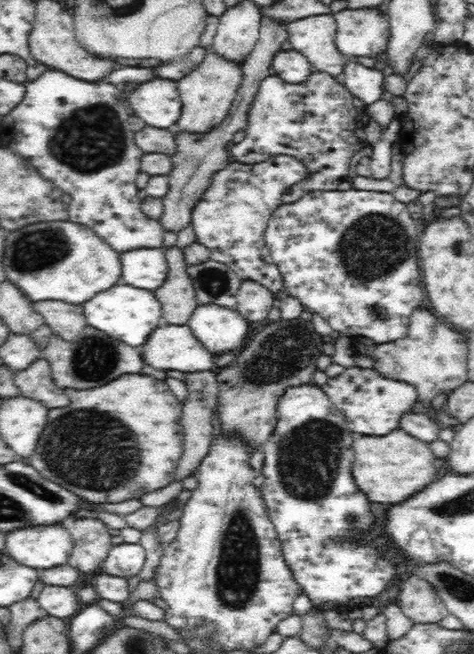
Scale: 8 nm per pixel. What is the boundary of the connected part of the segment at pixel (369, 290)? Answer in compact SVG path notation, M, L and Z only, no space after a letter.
M351 187L338 188L336 190L319 191L315 190L305 194L302 198L291 203L283 203L272 213L267 222L265 230L265 242L268 245L273 264L281 274L281 290L285 290L286 295L296 298L300 304L306 306L308 311L316 312L328 321L332 330L349 337L366 337L375 343L384 344L387 342L398 341L408 334L410 316L416 308L426 305L427 296L424 294L423 286L420 286L420 270L418 270L418 260L416 260L416 244L406 240L406 230L418 230L414 228L418 220L412 219L405 203L402 203L388 192L376 192L370 190L356 190Z

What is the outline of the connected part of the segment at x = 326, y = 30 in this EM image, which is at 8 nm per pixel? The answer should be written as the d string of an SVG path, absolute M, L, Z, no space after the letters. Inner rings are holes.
M315 14L300 19L288 25L288 41L292 44L292 48L304 55L305 60L308 60L309 66L314 72L331 74L339 79L343 74L344 66L348 64L350 58L342 54L335 45L337 32L335 18L331 14Z

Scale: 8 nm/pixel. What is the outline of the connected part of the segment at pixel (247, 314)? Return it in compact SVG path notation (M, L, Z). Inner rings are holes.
M242 281L236 298L237 311L249 322L258 322L273 314L273 292L259 282Z

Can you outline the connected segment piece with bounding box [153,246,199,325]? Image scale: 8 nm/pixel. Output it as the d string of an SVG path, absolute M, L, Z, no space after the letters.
M178 246L164 249L168 263L168 276L156 290L156 300L160 301L161 315L170 325L186 325L199 305L196 300L192 279L188 275L188 264Z

